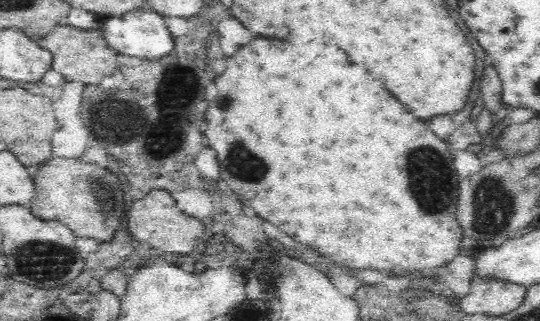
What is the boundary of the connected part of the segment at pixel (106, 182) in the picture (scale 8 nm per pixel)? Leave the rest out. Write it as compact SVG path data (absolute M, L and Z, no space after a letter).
M52 157L41 164L34 176L35 197L31 213L42 220L59 220L78 237L108 242L124 214L124 192L110 172L76 158Z

